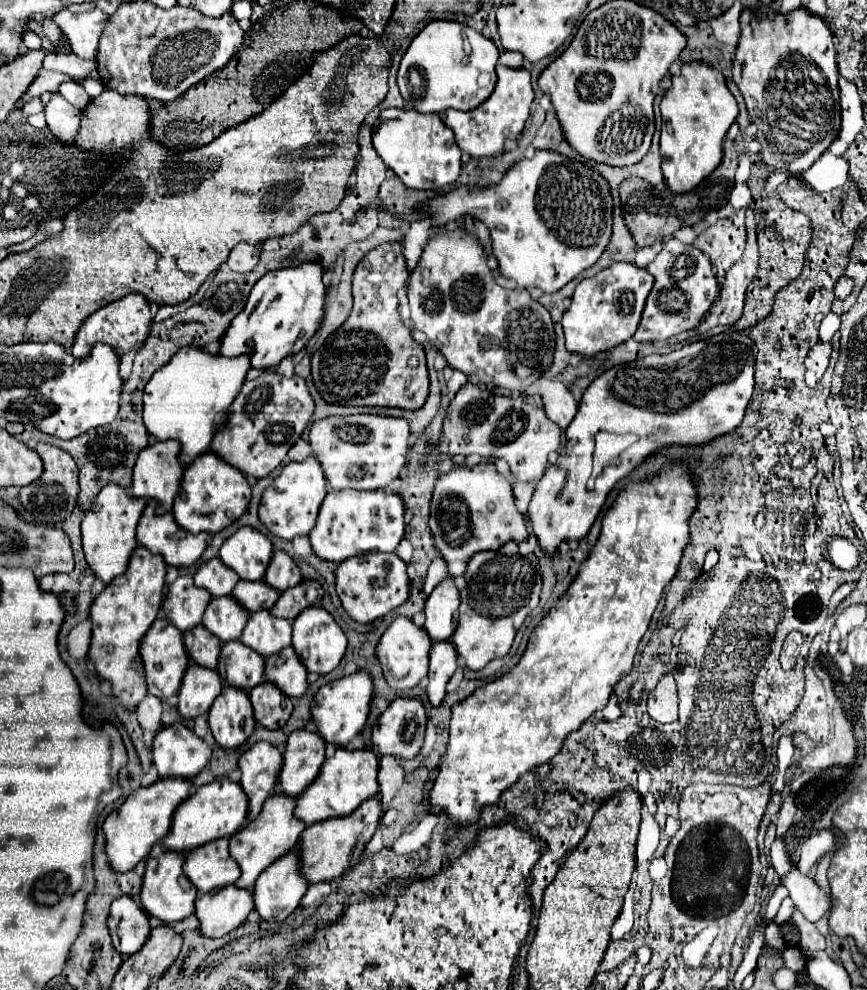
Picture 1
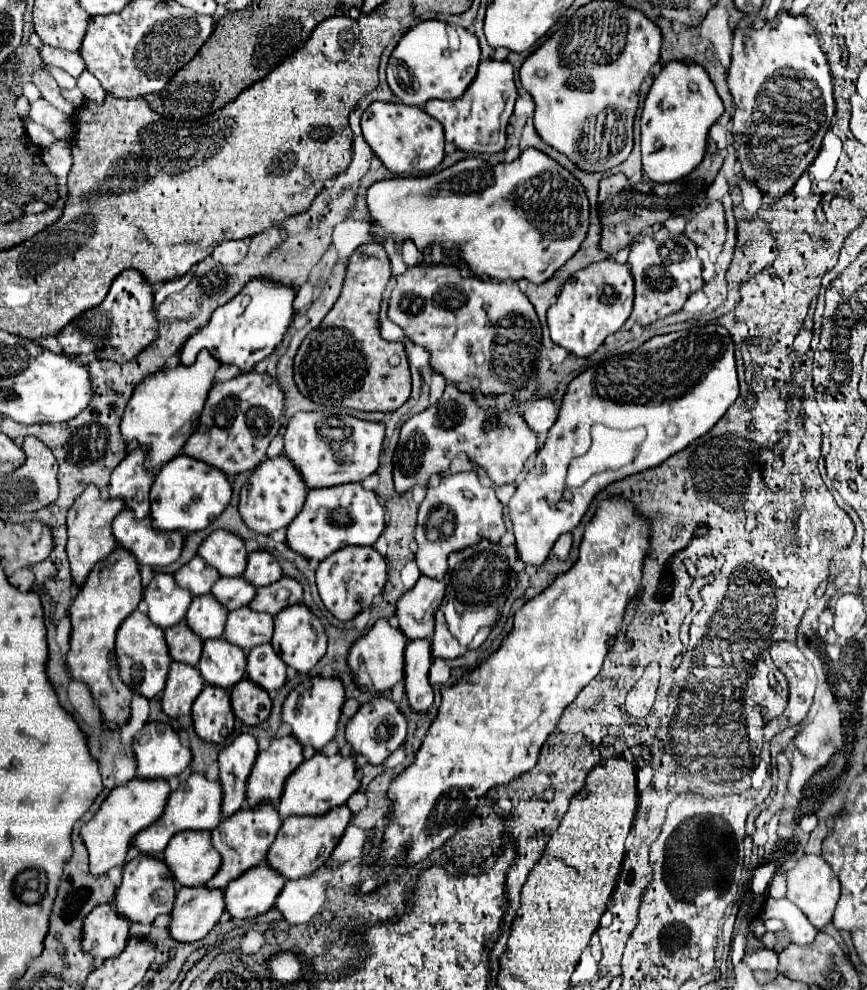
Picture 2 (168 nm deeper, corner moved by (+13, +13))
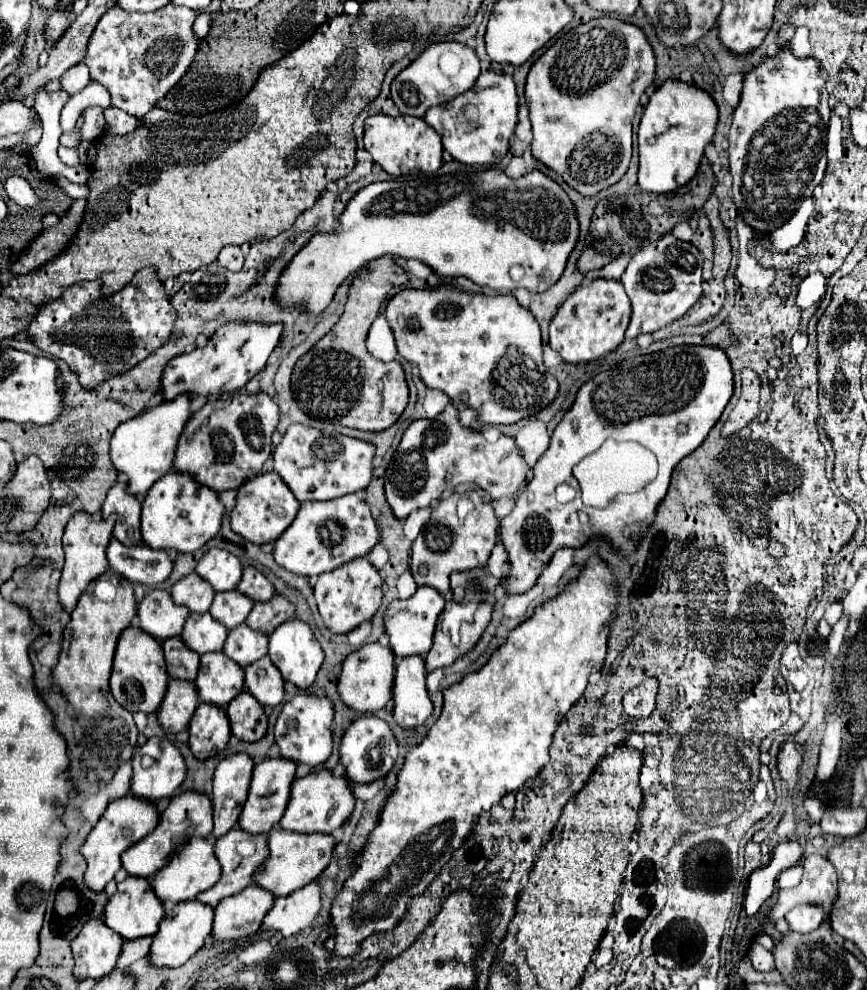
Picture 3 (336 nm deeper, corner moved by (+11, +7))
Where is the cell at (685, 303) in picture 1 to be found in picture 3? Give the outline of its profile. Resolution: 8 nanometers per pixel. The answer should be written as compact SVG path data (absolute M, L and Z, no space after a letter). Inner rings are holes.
M672 234L660 236L656 242L644 246L630 258L630 264L628 264L626 272L622 274L622 284L632 302L632 318L630 318L630 326L626 330L628 340L636 338L638 334L644 334L644 332L656 332L688 312L688 308L702 296L702 262L704 262L704 258L694 244L682 242Z

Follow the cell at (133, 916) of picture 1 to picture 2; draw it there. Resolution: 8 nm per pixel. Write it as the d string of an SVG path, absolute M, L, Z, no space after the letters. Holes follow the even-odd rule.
M110 904L96 906L86 918L82 928L82 952L94 958L116 958L128 942L128 924L122 920Z

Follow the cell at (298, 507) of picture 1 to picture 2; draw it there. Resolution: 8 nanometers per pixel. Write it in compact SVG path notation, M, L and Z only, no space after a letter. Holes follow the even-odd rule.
M286 456L268 458L252 472L248 482L242 486L238 512L250 530L258 534L272 534L274 530L286 528L296 518L298 510L302 510L306 492L308 488L302 484L298 472L294 472L294 466L286 460Z

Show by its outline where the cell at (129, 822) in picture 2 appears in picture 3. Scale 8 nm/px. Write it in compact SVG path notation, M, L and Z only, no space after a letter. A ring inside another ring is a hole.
M132 794L124 796L124 798L118 798L114 802L108 804L106 812L102 814L102 818L98 820L98 824L92 828L92 832L88 834L84 846L80 848L82 856L86 858L88 862L88 870L84 874L84 882L88 888L92 888L94 892L100 892L104 890L104 886L114 878L114 874L122 868L122 860L120 860L120 854L130 848L132 844L140 842L144 836L148 836L156 824L160 820L160 814L158 814L158 808L154 802L148 802L148 800L142 800L142 798L136 798Z

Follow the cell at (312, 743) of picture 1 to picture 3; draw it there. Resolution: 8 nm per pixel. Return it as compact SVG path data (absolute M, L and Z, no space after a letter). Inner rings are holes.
M266 758L260 764L254 766L248 800L244 804L244 810L240 814L240 828L252 834L266 834L270 828L282 818L288 798L290 798L290 786L296 776L296 764L284 762L284 758Z

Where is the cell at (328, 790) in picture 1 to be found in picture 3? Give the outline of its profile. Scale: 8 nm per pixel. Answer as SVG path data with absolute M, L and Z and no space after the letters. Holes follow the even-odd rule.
M328 768L318 772L310 772L304 778L294 780L288 808L280 820L280 826L290 832L322 832L332 834L340 828L354 810L354 794L350 790L350 782L344 776L334 776Z

